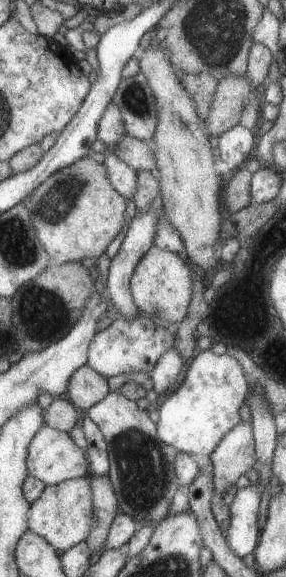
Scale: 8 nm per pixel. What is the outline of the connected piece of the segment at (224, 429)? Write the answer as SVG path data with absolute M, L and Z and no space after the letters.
M201 351L188 365L180 387L166 396L158 407L157 437L168 451L208 456L224 435L241 421L238 409L247 401L248 393L243 367L235 357Z

